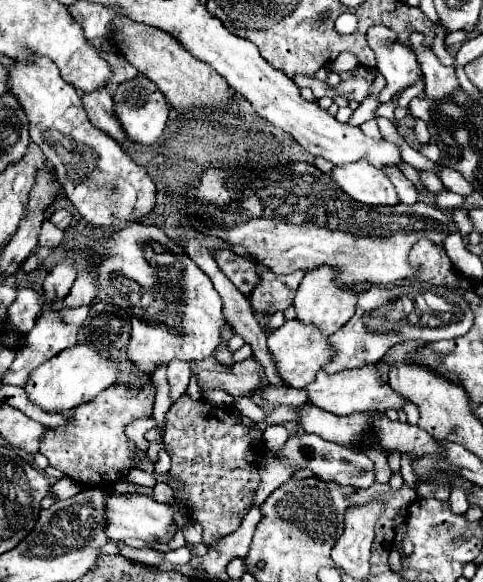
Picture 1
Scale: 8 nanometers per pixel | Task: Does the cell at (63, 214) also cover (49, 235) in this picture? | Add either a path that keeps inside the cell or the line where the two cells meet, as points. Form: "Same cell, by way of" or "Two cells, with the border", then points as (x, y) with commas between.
Two cells, with the border (47, 217), (56, 226), (58, 226), (58, 228), (61, 228), (65, 231)

